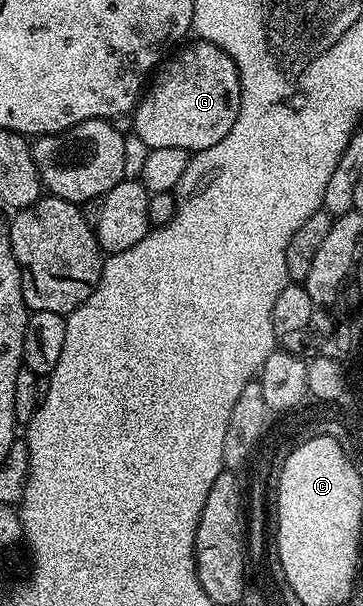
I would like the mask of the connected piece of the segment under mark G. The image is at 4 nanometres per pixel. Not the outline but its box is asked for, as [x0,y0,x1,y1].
[131,42,241,153]

